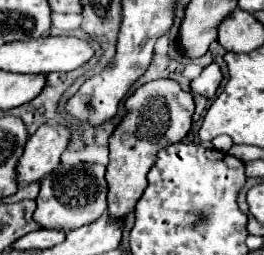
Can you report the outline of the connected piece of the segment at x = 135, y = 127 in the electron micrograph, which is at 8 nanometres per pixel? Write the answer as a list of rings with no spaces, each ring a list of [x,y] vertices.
[[[154,80],[138,88],[126,100],[126,118],[116,128],[110,138],[110,164],[106,172],[108,180],[108,216],[112,222],[122,222],[130,212],[134,212],[148,180],[146,174],[156,162],[160,148],[180,142],[192,124],[194,100],[190,92],[182,92],[174,80]]]

